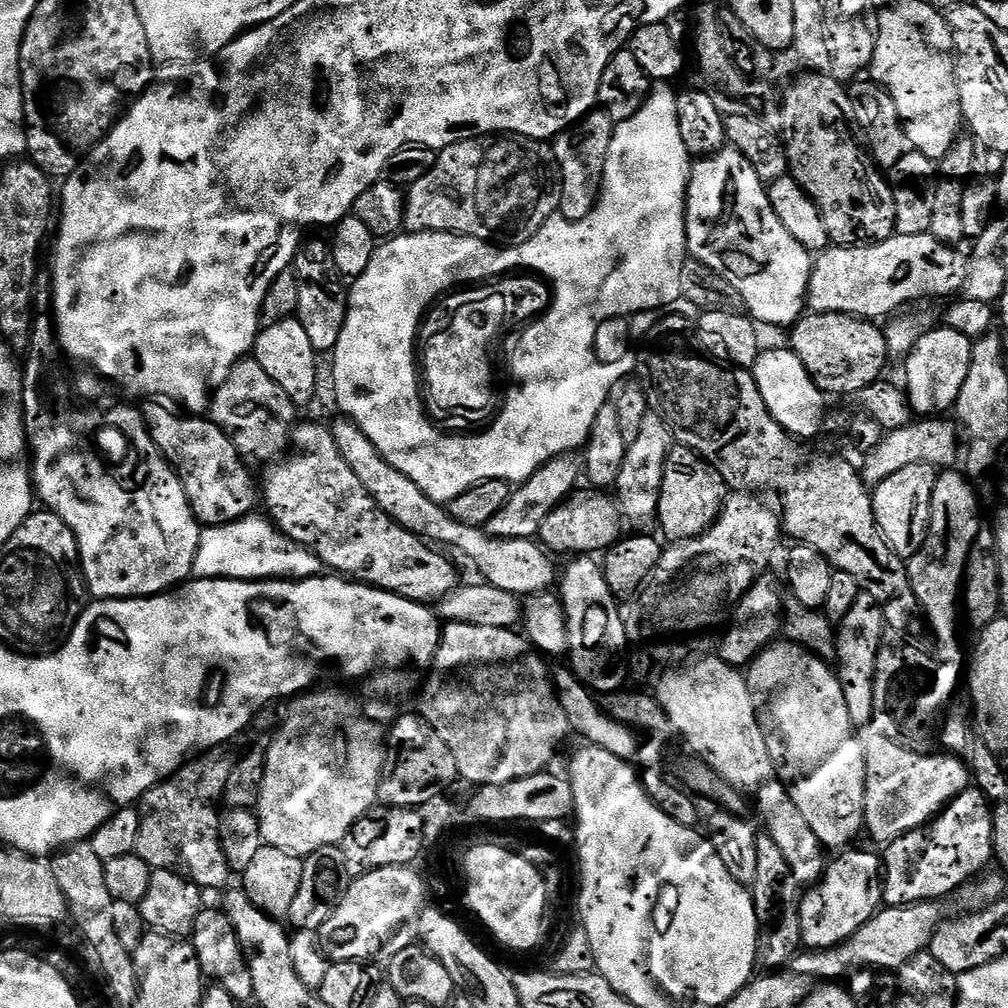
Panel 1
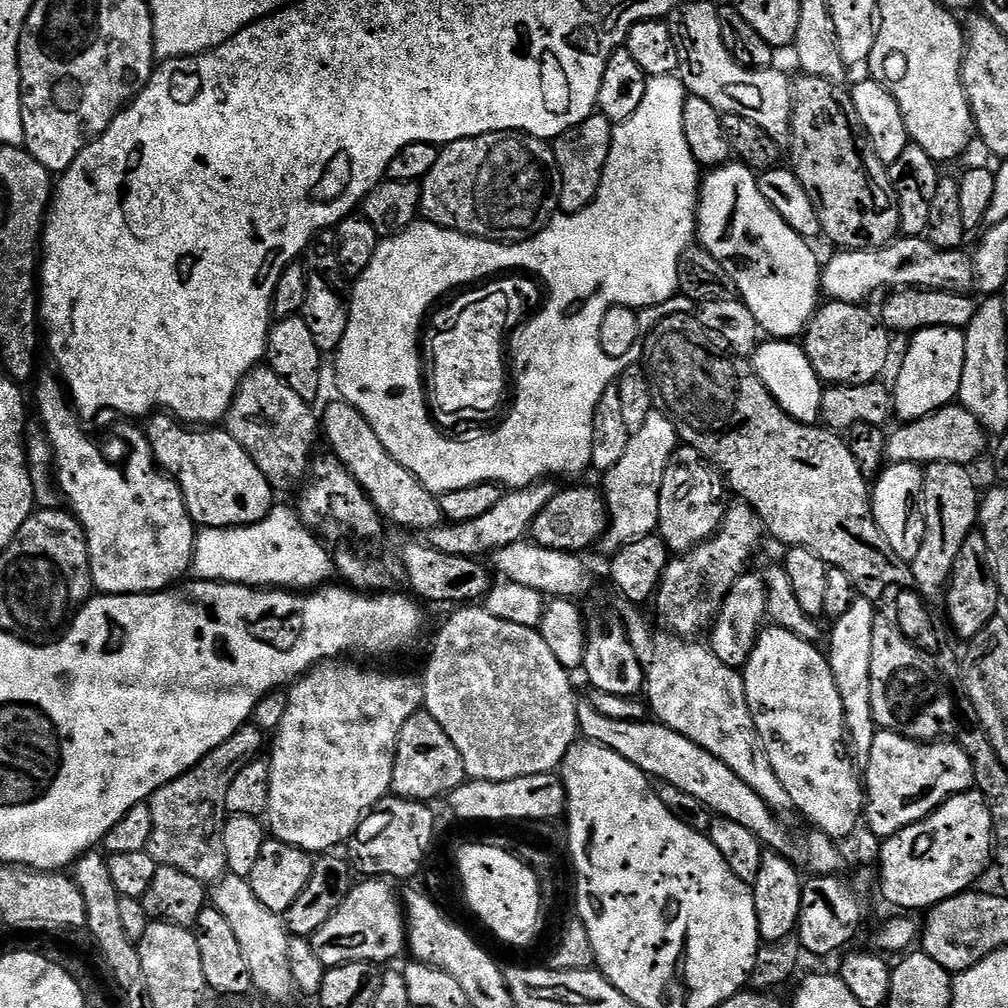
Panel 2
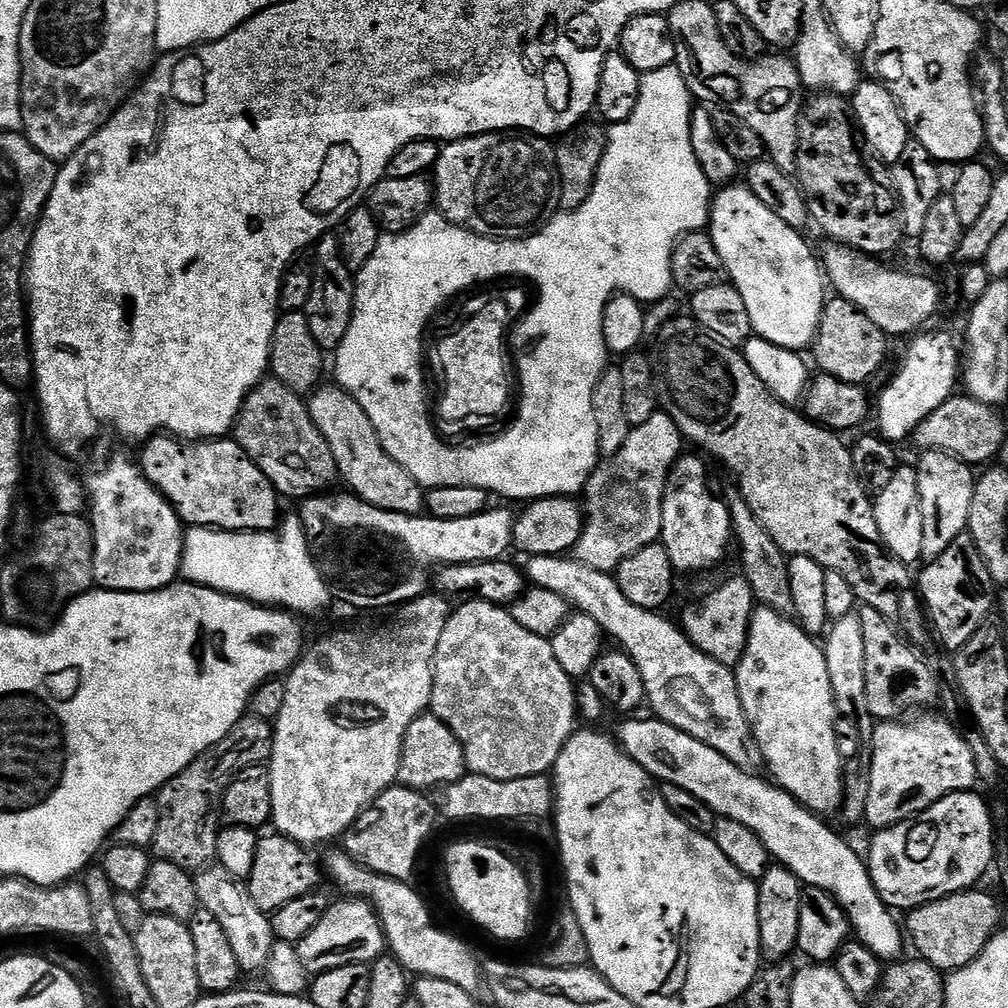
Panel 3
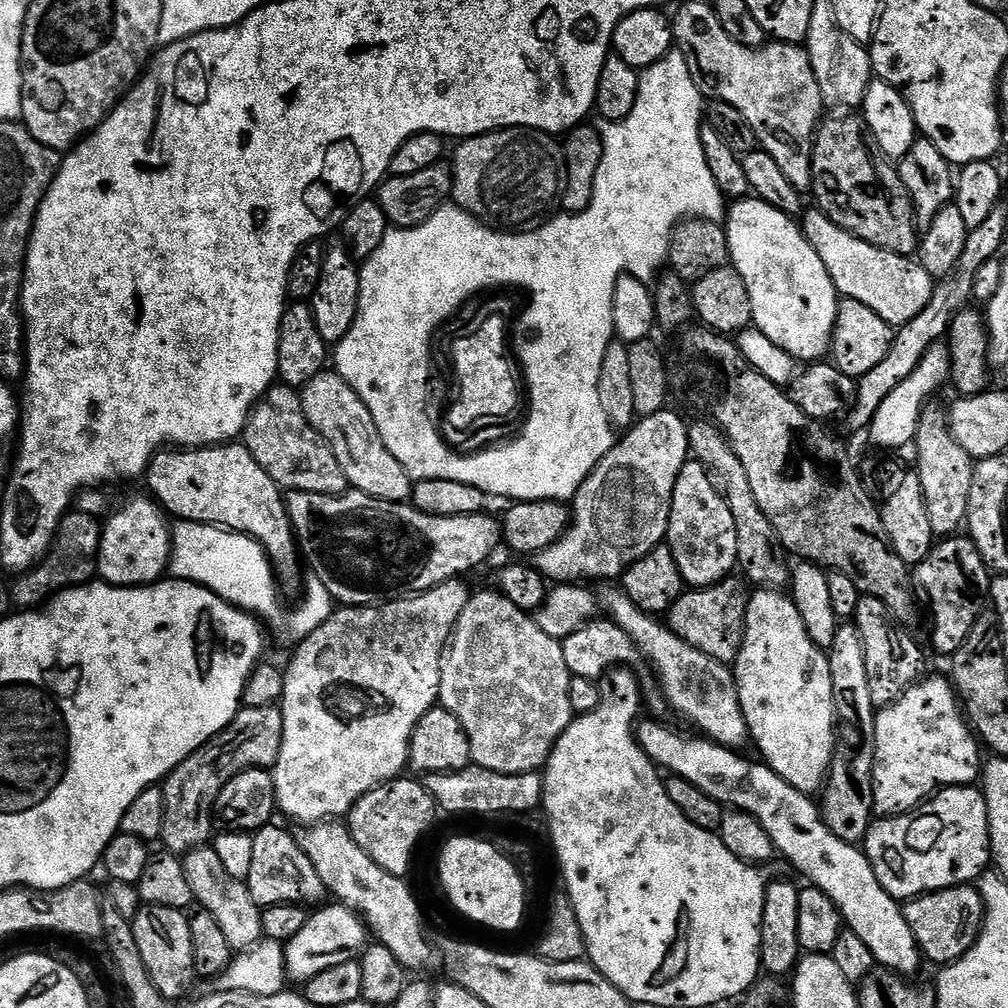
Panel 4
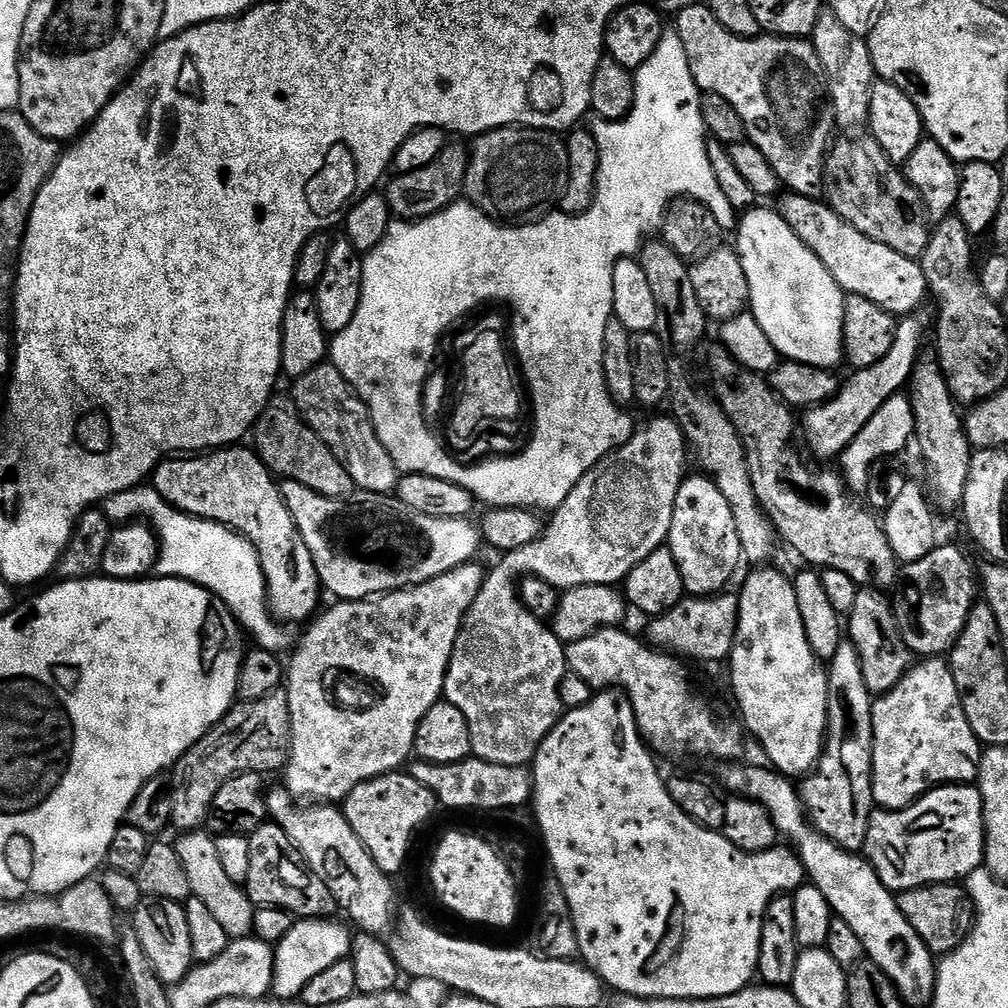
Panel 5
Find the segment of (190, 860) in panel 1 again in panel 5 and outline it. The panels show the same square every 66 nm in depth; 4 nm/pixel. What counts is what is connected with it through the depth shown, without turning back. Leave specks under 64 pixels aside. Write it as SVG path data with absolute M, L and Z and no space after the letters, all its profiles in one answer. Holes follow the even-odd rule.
M277 690L266 694L266 698L233 703L232 709L177 762L175 768L171 769L171 827L176 827L175 831L180 834L203 829L208 823L208 815L210 814L210 806L214 802L214 794L218 794L218 790L222 790L222 786L230 778L247 772L279 773L288 762L291 737L290 706L288 705L287 691Z

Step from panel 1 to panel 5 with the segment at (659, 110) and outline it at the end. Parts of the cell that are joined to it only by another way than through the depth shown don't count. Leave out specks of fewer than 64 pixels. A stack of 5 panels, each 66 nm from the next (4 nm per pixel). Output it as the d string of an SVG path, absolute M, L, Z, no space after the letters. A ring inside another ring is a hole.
M674 30L665 31L662 42L650 54L650 58L641 68L635 69L636 78L636 106L626 120L603 120L592 118L587 121L587 131L596 137L598 150L600 151L600 173L596 179L596 197L588 212L581 216L556 216L545 215L535 222L525 222L519 226L505 226L503 223L491 220L491 218L477 208L471 202L457 202L444 208L438 214L428 216L425 220L402 220L393 219L392 225L386 230L386 238L378 242L373 252L363 257L364 281L362 282L362 302L358 302L358 314L346 330L335 333L330 340L330 362L346 378L346 382L356 391L357 396L368 405L368 412L374 422L374 430L386 446L390 458L394 458L396 467L401 473L407 474L417 472L423 476L442 478L446 482L454 482L476 497L481 505L493 508L531 508L533 510L555 510L578 486L580 479L588 473L591 468L621 448L631 438L634 431L634 423L627 416L625 409L613 400L608 393L606 378L602 368L602 354L606 342L606 326L614 318L612 303L614 302L614 266L620 260L632 258L640 252L652 232L661 227L664 223L664 215L668 212L669 204L681 198L696 200L705 204L714 214L714 218L725 229L732 230L738 224L738 210L730 206L726 194L722 194L722 186L718 186L718 178L714 178L714 170L710 166L708 157L708 140L706 129L702 118L702 106L700 105L701 90L694 82L694 74L690 74L690 62L686 58L686 46L682 46L682 38ZM491 300L497 300L500 304L509 304L512 307L512 320L510 316L510 340L514 345L515 355L518 357L522 367L519 369L521 379L526 381L527 391L530 393L530 407L532 411L540 413L540 428L536 428L536 444L528 448L528 456L520 456L520 460L504 460L504 464L488 464L486 470L473 470L469 472L466 466L456 468L452 459L444 456L436 444L432 444L432 436L424 432L424 424L420 424L420 376L424 376L424 364L428 364L428 356L432 356L432 344L442 344L443 332L451 324L460 320L460 312L472 312L479 304L488 304Z

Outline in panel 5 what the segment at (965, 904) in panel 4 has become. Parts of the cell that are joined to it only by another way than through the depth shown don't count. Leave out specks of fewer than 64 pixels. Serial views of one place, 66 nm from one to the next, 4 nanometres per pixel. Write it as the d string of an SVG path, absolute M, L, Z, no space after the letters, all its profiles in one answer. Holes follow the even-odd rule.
M959 883L928 884L925 888L906 890L896 896L896 904L902 910L906 922L914 926L914 934L932 951L933 957L943 958L953 952L969 934L976 919L976 909L968 897L967 887Z

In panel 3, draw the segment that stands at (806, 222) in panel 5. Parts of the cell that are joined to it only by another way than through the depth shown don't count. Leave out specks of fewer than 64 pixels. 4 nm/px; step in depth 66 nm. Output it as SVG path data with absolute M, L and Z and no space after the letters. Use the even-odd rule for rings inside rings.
M826 244L824 256L822 252L822 267L827 283L836 287L835 295L841 300L854 302L854 306L858 306L858 310L862 310L862 314L866 314L866 318L870 318L870 322L890 338L911 337L919 333L925 327L923 324L939 310L940 288L930 277L891 268L883 264L883 259L849 248L847 244Z

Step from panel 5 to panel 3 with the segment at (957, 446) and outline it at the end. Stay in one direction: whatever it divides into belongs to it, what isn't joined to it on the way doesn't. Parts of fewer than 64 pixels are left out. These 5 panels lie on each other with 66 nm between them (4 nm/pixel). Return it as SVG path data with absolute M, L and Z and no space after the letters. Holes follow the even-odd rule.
M925 451L920 464L915 465L918 474L918 498L922 502L922 554L931 562L940 557L959 536L968 531L970 506L974 502L974 490L978 479L973 465L962 462L948 452Z

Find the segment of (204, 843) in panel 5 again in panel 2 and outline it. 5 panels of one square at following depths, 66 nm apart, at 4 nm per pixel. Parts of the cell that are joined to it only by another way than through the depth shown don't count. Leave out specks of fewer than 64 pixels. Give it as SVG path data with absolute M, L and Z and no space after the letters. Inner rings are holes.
M225 874L221 880L216 881L210 888L210 904L226 918L226 923L234 930L234 935L238 940L238 947L242 950L242 958L246 960L246 970L250 970L253 989L261 992L268 1000L288 1000L294 993L292 982L292 968L290 965L290 937L288 929L284 927L281 913L266 910L258 898L254 898L254 890L250 886L248 879L242 876Z

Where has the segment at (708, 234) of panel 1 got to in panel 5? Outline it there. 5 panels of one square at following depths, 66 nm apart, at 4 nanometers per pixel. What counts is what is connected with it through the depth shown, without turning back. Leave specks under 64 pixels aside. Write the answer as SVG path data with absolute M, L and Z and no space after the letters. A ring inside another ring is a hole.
M757 206L745 211L739 217L735 229L734 247L740 254L742 270L746 270L746 278L750 286L750 313L758 325L765 331L767 338L784 360L797 360L803 364L813 364L819 368L835 369L836 363L844 360L844 301L846 294L834 282L830 270L822 266L822 262L811 252L786 226L779 211Z

